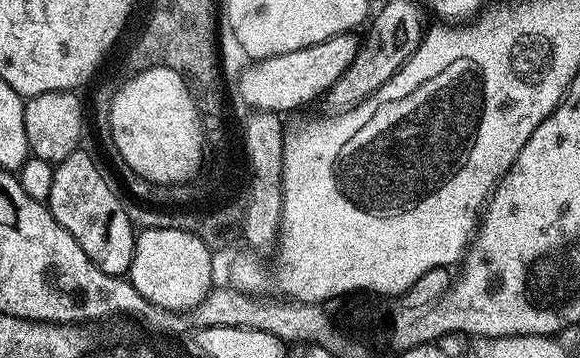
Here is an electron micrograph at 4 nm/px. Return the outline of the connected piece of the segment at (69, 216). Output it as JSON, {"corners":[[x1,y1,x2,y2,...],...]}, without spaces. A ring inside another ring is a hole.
{"corners":[[81,148,66,156,66,160,55,163,54,185,50,188,47,207,54,220,78,240,82,252,102,272,124,276,132,269,132,258,136,255,137,231,126,216,125,203,112,191,110,183,104,179,100,166]]}

